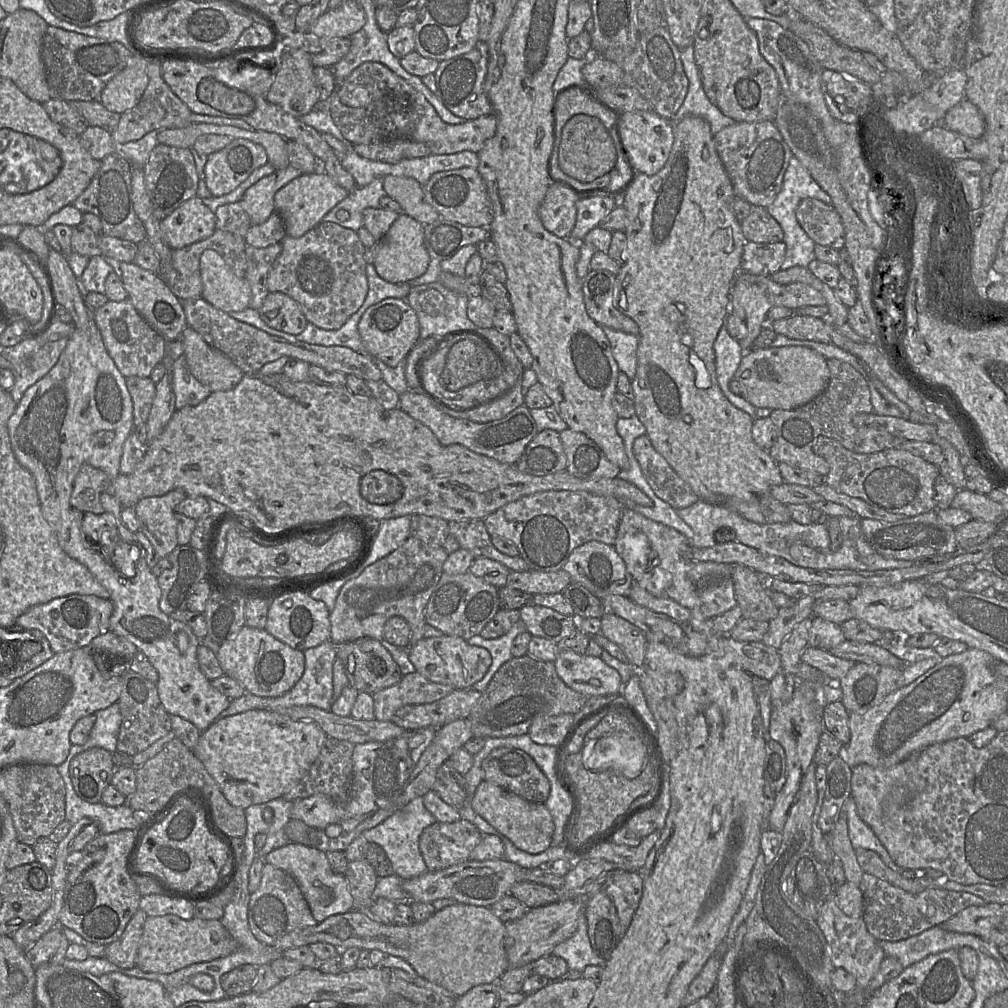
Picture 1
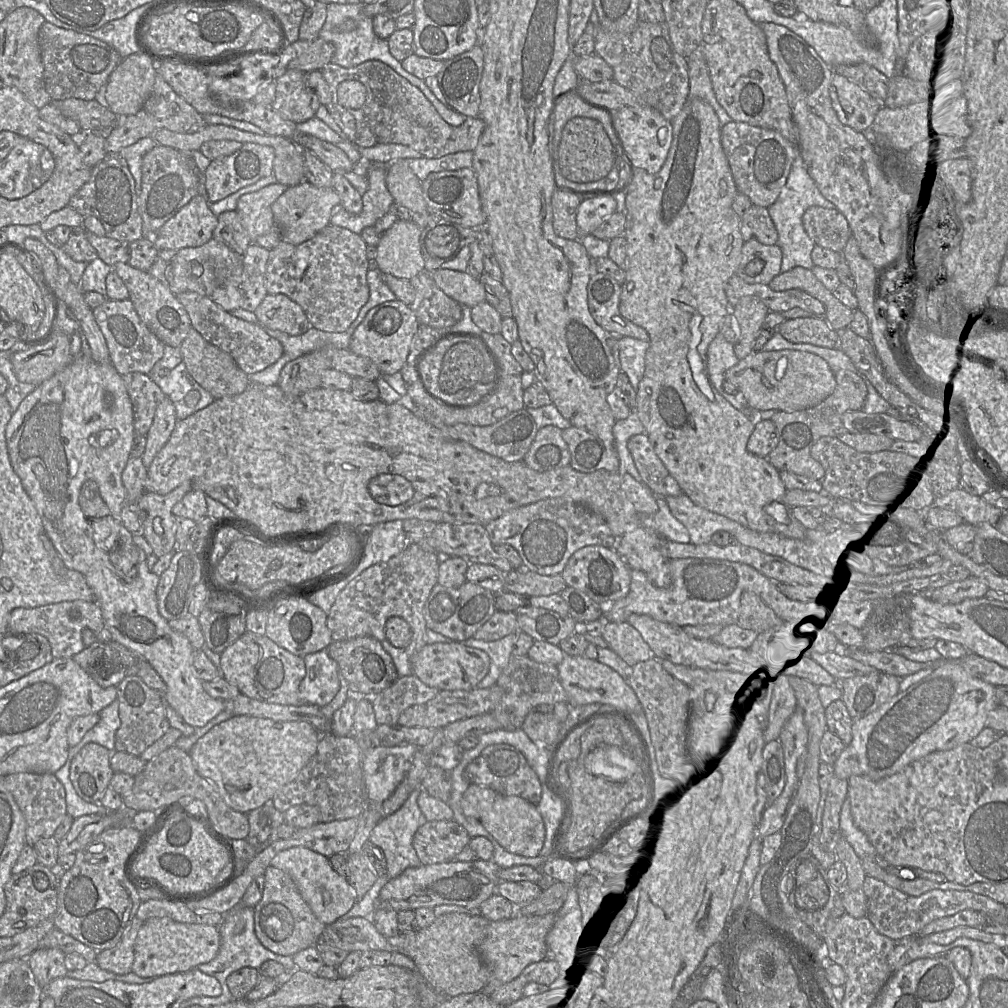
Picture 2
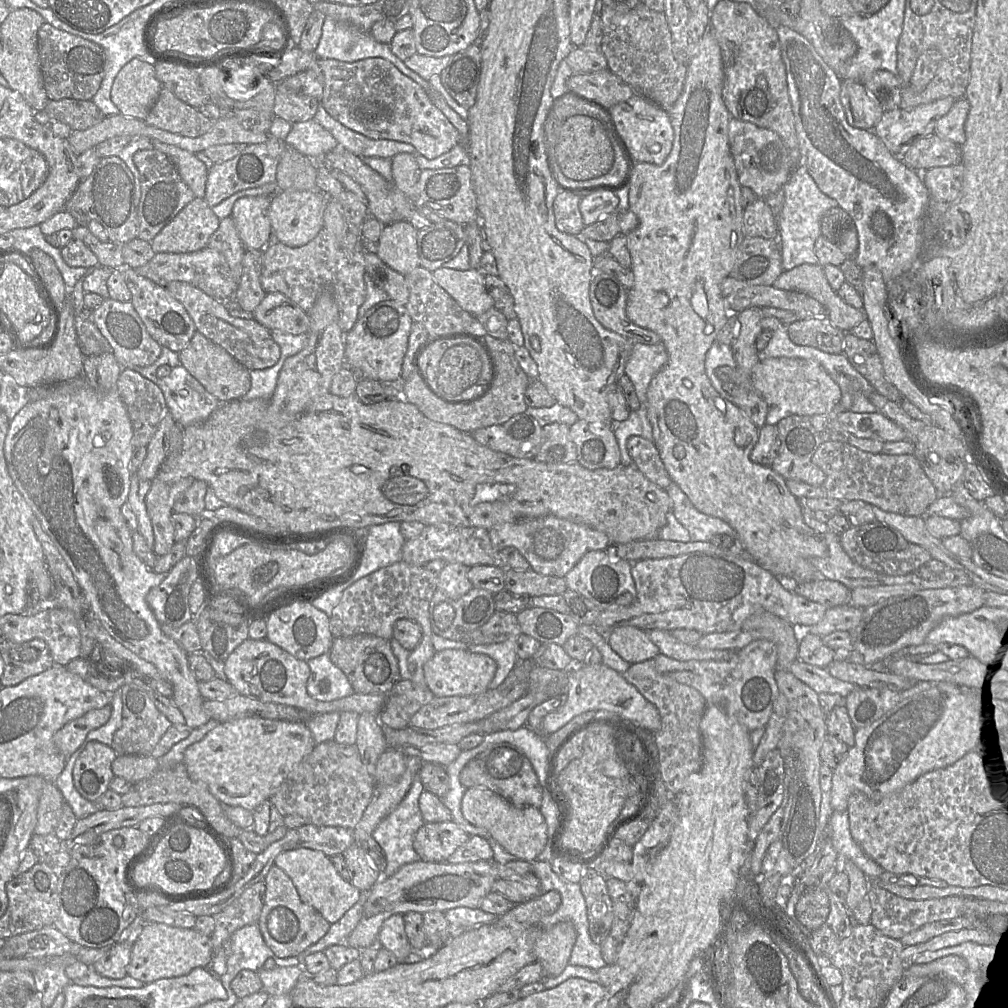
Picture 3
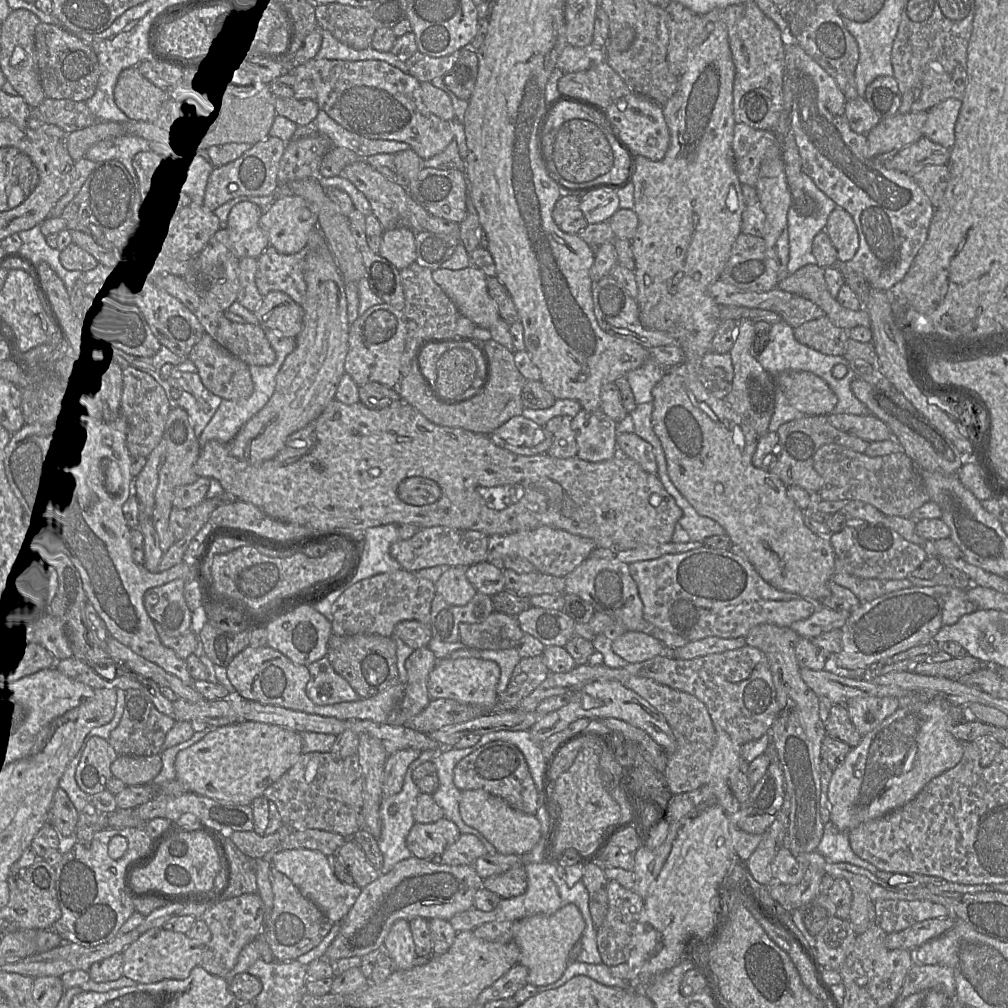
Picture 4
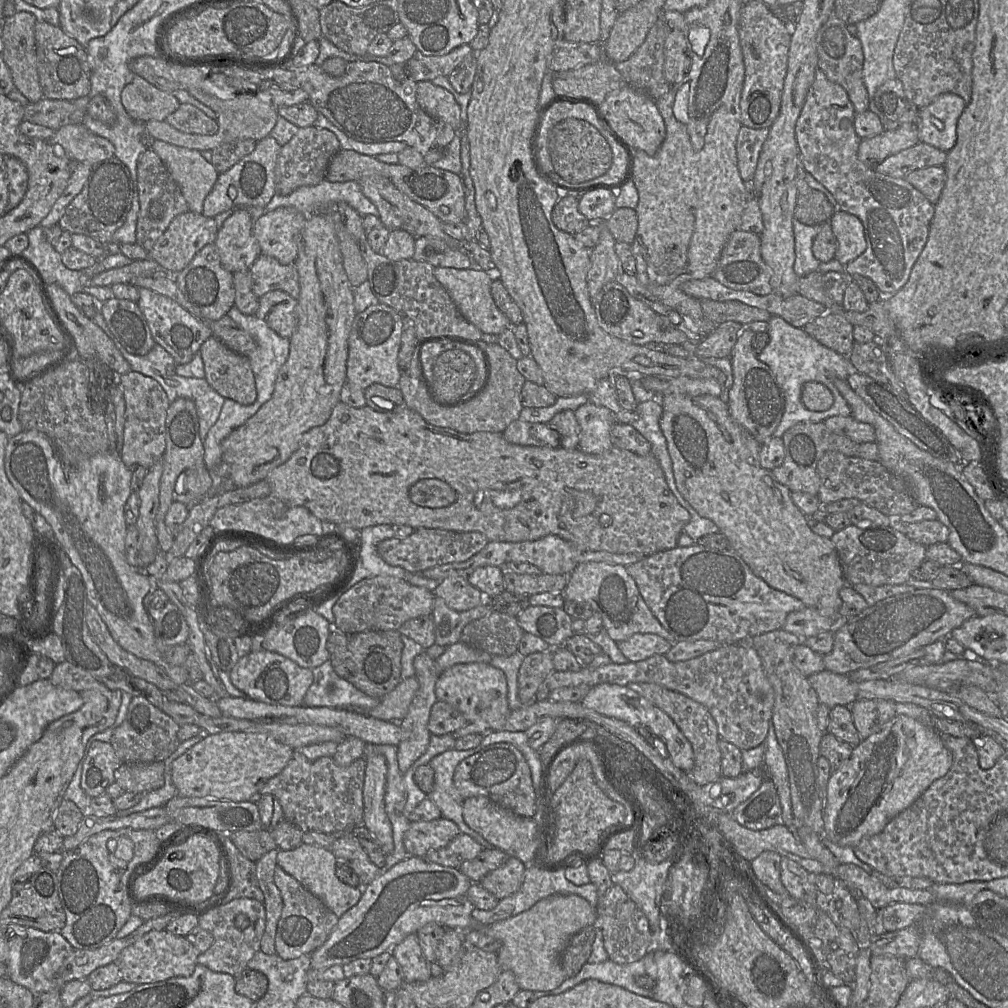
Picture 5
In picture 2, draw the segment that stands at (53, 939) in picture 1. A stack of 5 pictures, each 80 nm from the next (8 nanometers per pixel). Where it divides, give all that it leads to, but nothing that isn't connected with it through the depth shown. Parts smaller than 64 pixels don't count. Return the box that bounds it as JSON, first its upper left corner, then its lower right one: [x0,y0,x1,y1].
[27,948,67,988]

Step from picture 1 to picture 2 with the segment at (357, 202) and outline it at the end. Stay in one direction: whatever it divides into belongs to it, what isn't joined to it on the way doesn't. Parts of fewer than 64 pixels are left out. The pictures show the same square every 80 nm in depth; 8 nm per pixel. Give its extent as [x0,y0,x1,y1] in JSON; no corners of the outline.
[330,163,394,234]

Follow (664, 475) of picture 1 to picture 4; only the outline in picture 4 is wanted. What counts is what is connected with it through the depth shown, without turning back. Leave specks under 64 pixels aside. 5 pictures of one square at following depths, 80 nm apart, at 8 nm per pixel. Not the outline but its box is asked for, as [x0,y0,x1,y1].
[616,433,657,475]

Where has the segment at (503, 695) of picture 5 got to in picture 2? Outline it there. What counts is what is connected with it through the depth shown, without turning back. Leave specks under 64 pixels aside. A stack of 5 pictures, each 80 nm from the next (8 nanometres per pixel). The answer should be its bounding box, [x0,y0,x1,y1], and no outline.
[411,641,490,691]

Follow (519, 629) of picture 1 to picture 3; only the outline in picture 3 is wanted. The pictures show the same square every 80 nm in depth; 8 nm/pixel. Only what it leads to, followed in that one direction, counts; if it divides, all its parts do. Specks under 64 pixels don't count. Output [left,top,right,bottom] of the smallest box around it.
[466,637,518,689]

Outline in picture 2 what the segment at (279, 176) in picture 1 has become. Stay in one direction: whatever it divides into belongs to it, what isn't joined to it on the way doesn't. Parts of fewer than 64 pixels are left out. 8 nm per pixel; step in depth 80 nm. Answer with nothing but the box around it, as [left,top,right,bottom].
[236,182,287,243]

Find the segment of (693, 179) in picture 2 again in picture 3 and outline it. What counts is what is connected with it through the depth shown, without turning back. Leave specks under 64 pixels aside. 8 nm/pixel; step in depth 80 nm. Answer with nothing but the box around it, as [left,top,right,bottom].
[626,30,827,584]

